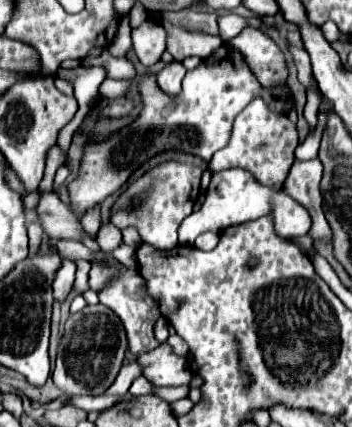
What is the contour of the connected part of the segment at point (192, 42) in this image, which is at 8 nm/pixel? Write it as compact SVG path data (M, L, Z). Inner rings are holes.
M165 23L165 29L169 33L169 41L167 41L167 51L175 57L175 61L183 61L187 57L201 57L207 59L213 51L217 51L223 41L217 35L207 35L207 33L191 33L179 27L173 27L169 23Z

